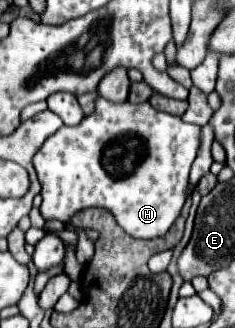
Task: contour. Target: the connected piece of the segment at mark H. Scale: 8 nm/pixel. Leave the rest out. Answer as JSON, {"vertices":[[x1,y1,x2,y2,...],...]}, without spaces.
{"vertices":[[99,96,95,112,85,116,77,126,63,126,49,136,33,158,37,178,41,184,41,216,45,220,61,220,69,224,73,214,85,208,109,210,117,224,133,238,159,238,177,220,185,198,189,168,199,148,199,126,185,124,179,116,155,110,149,102,143,104,115,104]]}

